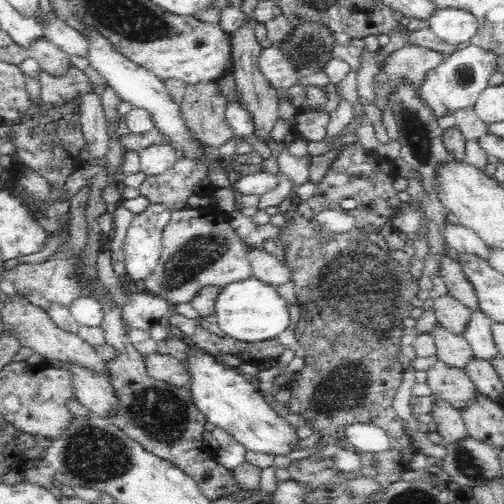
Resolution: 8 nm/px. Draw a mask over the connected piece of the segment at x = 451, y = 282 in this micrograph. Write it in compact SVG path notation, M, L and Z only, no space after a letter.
M438 256L439 276L444 279L448 292L469 310L479 308L472 285L465 279L460 265L450 256Z

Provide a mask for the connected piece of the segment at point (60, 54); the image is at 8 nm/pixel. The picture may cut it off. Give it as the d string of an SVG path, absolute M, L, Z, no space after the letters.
M46 36L36 37L27 46L29 57L37 60L42 69L49 73L63 73L71 64L70 56Z

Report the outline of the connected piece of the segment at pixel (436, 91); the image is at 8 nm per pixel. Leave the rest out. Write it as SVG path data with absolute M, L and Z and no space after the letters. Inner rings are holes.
M472 44L464 49L456 49L446 56L444 64L428 72L425 81L418 88L420 97L434 109L434 114L439 117L454 114L460 109L473 108L480 94L488 88L492 74L498 71L499 63L494 49Z

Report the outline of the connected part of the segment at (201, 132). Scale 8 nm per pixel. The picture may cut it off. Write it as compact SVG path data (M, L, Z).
M222 76L200 84L188 85L179 109L185 127L196 140L215 151L233 138L232 131L224 122L229 99L222 95L218 83Z

